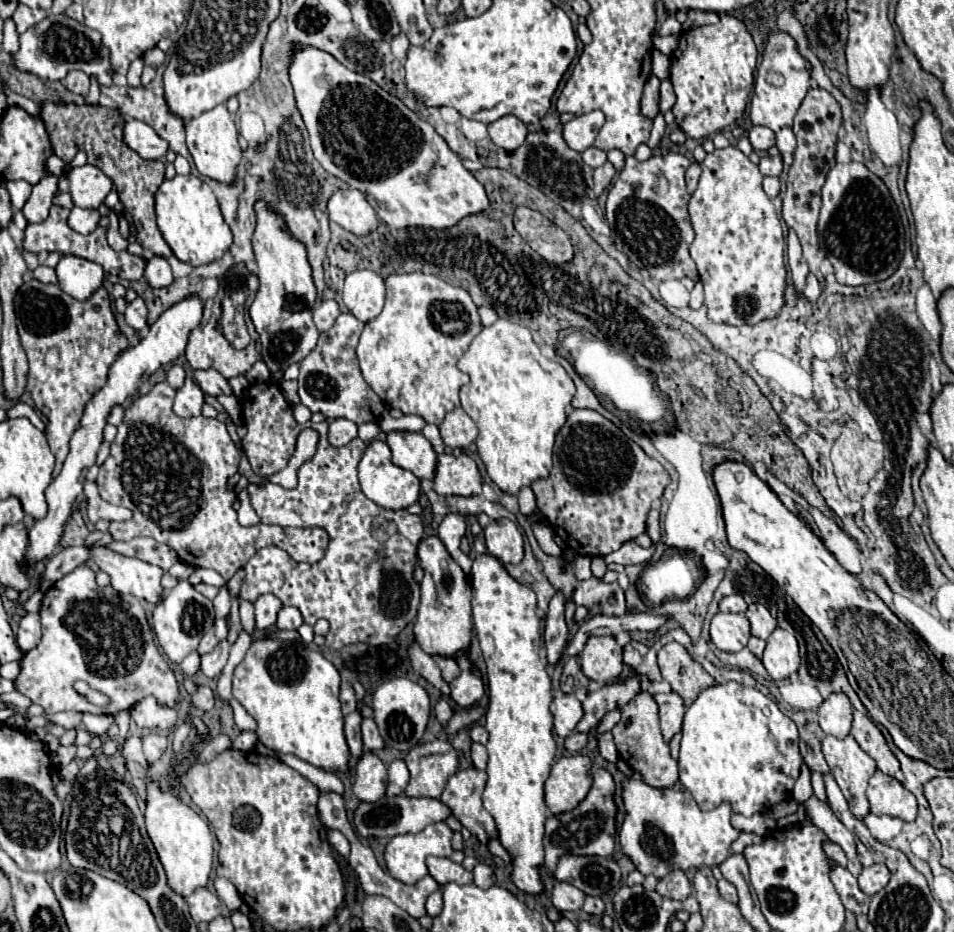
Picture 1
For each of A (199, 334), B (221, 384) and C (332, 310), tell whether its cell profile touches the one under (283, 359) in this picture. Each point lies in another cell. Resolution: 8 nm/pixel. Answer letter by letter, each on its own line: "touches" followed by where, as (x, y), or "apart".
A: touches (259, 340)
B: apart
C: touches (312, 318)

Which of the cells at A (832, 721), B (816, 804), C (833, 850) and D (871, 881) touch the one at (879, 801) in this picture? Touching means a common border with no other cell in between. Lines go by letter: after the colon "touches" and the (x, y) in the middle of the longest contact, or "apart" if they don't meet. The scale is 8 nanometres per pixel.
A: apart
B: apart
C: apart
D: apart

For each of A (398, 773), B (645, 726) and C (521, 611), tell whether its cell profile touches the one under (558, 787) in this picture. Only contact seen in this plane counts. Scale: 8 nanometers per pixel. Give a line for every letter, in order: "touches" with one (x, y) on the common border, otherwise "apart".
A: apart
B: apart
C: touches (543, 786)

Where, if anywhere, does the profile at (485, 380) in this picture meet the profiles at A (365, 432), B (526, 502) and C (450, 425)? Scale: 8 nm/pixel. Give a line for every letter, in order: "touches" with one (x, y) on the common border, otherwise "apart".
A: apart
B: touches (522, 488)
C: touches (472, 420)

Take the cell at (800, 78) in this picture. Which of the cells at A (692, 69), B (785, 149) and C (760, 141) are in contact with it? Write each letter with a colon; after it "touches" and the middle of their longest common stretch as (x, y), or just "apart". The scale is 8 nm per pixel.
A: touches (753, 82)
B: touches (783, 128)
C: touches (765, 126)

